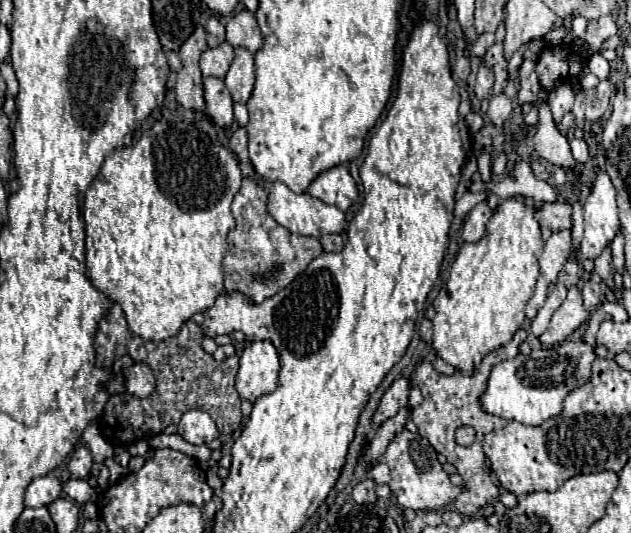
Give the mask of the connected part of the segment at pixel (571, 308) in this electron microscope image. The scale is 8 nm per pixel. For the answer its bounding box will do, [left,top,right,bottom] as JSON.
[540,286,590,348]

